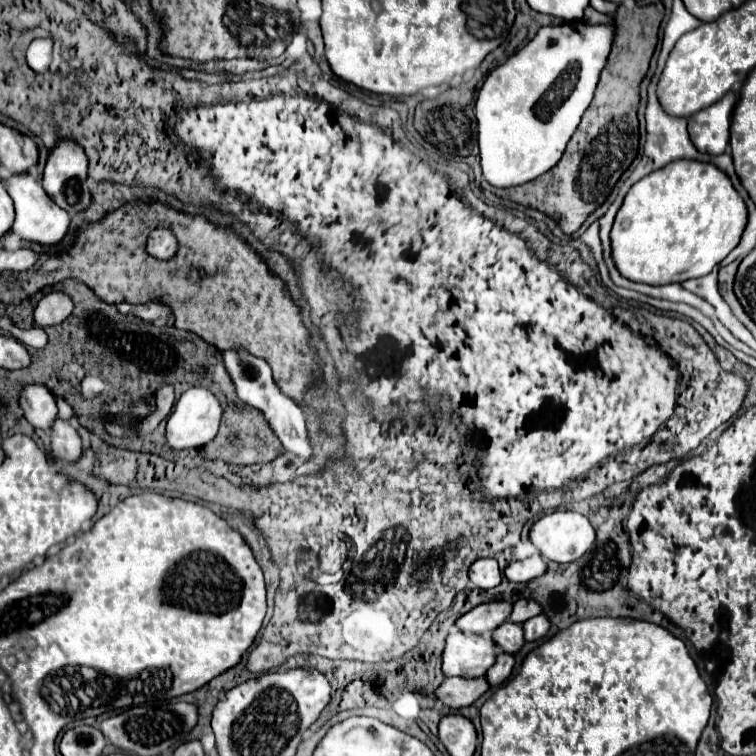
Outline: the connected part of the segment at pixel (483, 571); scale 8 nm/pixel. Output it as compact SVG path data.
M481 557L469 567L469 581L479 589L491 589L501 583L501 571L493 557Z

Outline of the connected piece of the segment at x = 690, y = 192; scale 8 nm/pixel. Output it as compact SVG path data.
M675 161L629 189L611 229L613 259L621 275L631 281L683 283L711 273L739 245L745 225L745 201L719 167L701 161Z

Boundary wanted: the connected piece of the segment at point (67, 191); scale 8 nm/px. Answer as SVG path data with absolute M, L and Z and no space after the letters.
M61 141L49 155L49 161L45 165L43 173L43 189L45 193L69 215L77 215L81 211L87 211L91 205L91 193L87 187L87 157L75 141Z

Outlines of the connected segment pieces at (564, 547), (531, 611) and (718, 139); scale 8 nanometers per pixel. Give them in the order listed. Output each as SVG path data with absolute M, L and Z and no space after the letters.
M553 511L533 523L529 537L545 561L571 563L571 561L581 559L593 547L593 541L597 535L585 515L575 513L575 511Z
M519 599L513 605L513 613L511 613L509 621L525 623L527 619L531 619L531 617L535 617L539 613L541 613L541 605L537 605L537 601L533 601L533 599Z
M733 91L721 97L717 105L711 105L709 109L703 109L701 113L689 117L689 135L699 151L713 155L727 151L729 125L735 103L737 103L737 93Z

